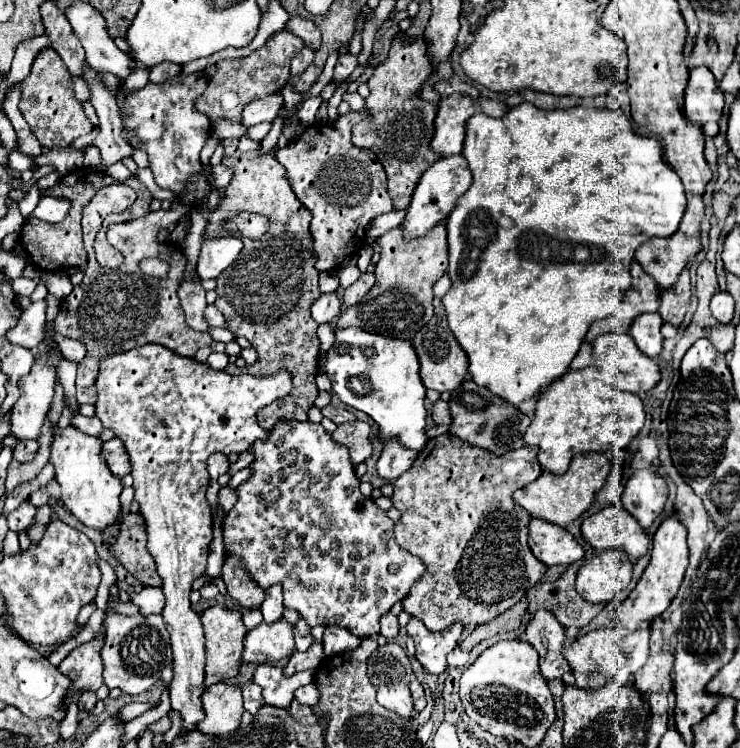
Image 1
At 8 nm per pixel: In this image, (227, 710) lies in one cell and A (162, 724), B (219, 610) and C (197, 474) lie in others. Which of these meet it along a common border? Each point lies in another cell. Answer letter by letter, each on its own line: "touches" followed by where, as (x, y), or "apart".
A: apart
B: touches (218, 682)
C: touches (202, 709)

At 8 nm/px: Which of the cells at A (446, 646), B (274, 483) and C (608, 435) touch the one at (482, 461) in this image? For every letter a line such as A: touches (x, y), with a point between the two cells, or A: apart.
A: touches (432, 630)
B: touches (411, 554)
C: touches (536, 454)

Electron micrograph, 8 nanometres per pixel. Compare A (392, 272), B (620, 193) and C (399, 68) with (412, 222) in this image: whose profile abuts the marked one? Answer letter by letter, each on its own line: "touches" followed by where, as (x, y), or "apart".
A: touches (422, 234)
B: touches (467, 187)
C: touches (419, 181)

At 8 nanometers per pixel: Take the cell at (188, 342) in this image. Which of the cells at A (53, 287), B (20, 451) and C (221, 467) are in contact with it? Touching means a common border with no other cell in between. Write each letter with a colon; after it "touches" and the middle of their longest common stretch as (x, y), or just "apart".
A: touches (68, 294)
B: apart
C: apart

